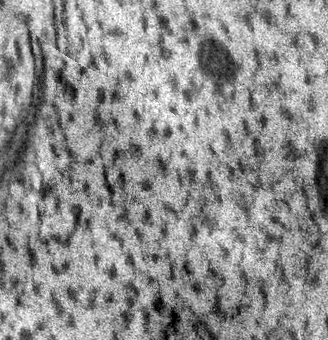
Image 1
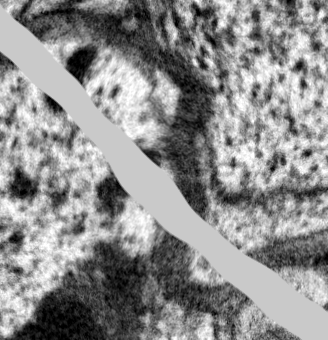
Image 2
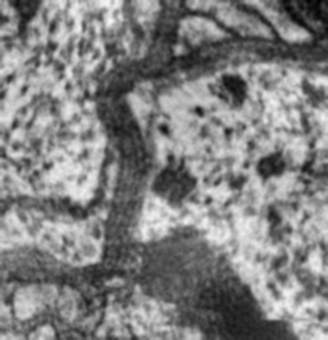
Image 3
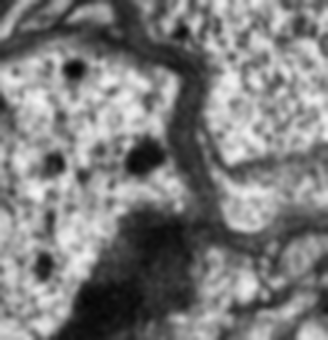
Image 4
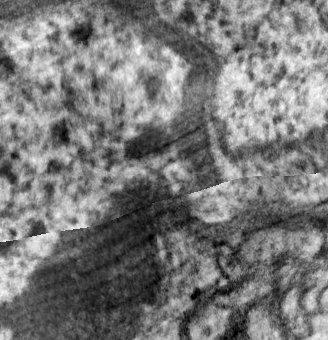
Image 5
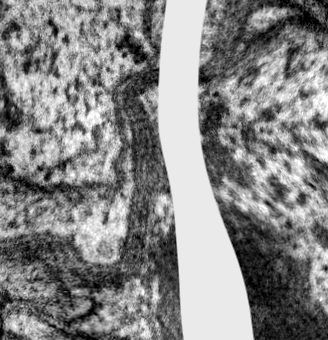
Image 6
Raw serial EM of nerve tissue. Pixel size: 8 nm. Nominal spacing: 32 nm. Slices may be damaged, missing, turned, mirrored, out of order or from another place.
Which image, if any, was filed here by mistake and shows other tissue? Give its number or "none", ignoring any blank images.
1

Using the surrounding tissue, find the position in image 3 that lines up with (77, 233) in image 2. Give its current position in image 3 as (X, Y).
(215, 217)

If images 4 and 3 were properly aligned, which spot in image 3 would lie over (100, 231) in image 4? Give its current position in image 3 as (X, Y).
(223, 239)

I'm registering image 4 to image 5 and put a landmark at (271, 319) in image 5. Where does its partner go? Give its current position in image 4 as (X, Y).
(327, 327)

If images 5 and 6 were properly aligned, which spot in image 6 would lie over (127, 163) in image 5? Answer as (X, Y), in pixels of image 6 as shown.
(258, 194)

